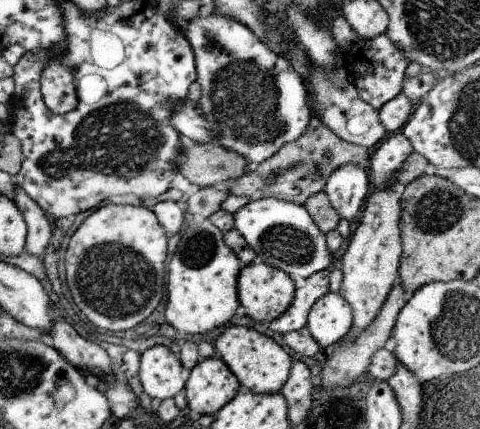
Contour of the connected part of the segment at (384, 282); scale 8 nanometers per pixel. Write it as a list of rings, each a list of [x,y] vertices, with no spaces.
[[[401,188],[373,190],[366,201],[364,213],[356,230],[348,237],[337,264],[342,270],[343,281],[339,293],[351,305],[353,326],[346,338],[357,336],[377,316],[383,301],[399,279],[402,255],[401,240]]]

